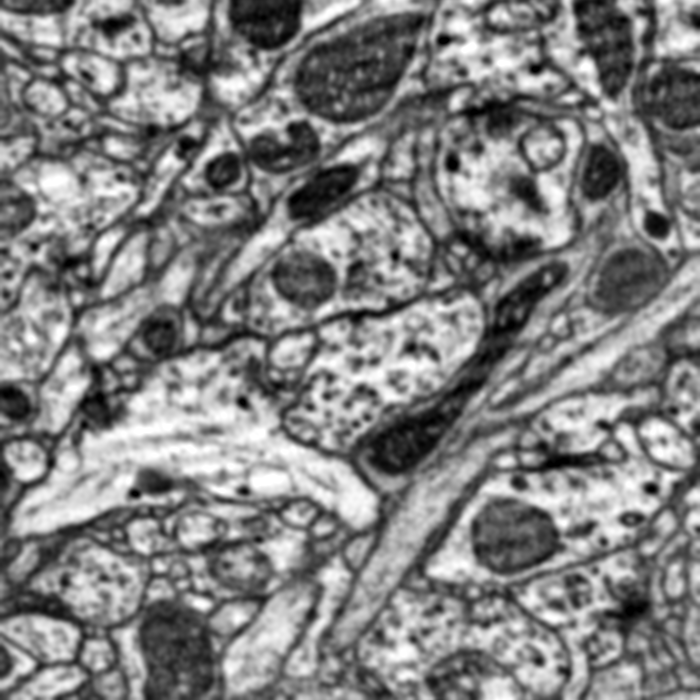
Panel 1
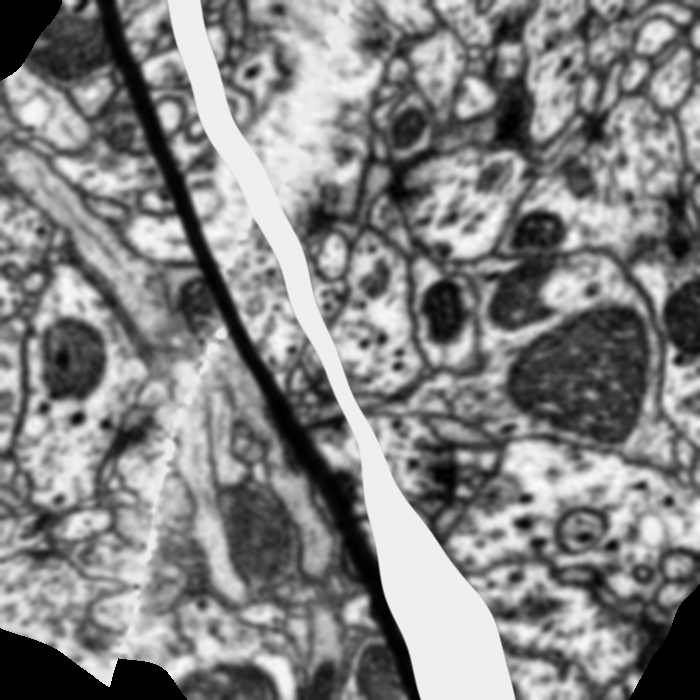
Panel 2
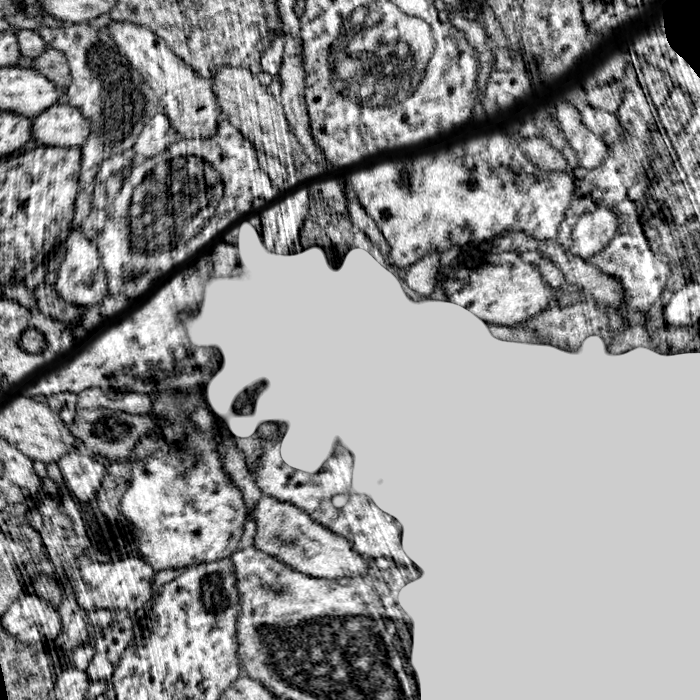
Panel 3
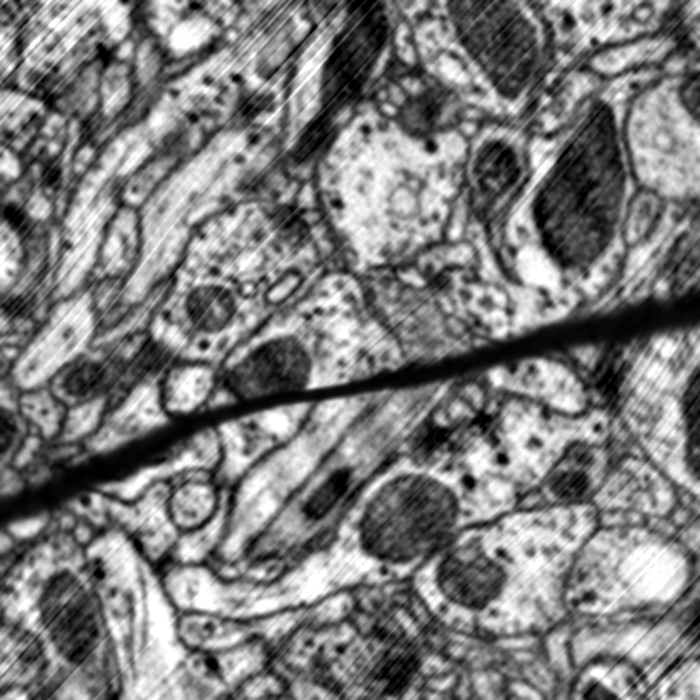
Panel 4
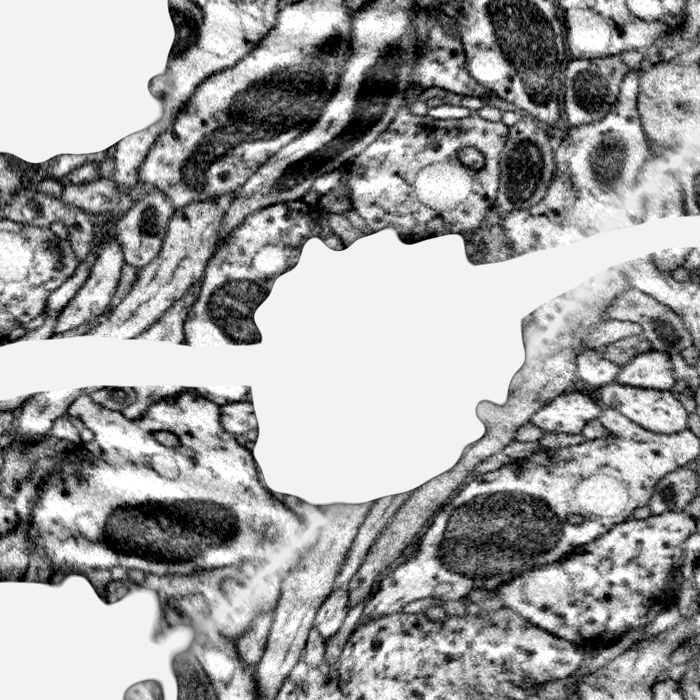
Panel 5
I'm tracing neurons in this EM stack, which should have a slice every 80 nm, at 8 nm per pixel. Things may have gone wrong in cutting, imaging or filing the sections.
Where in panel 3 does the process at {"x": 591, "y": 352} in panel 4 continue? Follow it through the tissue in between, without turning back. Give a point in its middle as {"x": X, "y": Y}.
{"x": 501, "y": 292}

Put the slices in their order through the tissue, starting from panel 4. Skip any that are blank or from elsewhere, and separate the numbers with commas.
4, 5, 1, 2, 3

